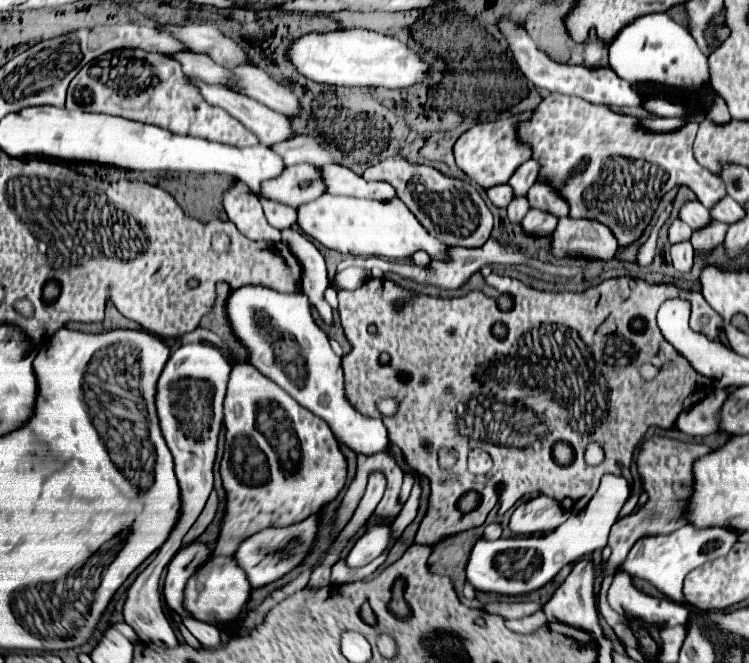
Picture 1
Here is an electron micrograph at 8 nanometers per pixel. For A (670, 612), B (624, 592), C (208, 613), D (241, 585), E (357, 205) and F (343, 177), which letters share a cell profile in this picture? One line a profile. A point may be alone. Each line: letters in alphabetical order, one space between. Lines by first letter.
A B
C D
E
F

